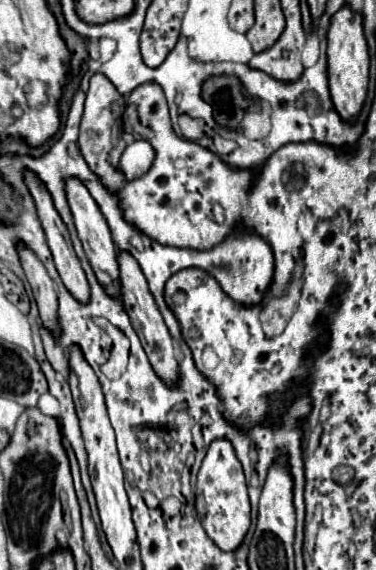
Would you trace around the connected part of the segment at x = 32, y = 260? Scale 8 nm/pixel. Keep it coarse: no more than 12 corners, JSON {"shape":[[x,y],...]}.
{"shape":[[17,240],[17,252],[45,328],[57,332],[57,294],[43,262]]}

